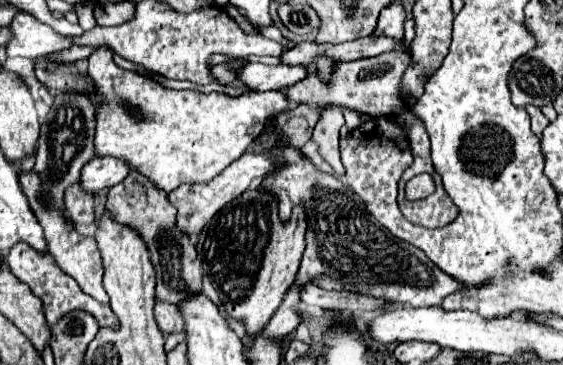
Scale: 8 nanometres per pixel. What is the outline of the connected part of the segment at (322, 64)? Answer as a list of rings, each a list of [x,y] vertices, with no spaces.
[[[316,56],[316,72],[320,72],[320,78],[322,80],[330,80],[330,72],[332,72],[332,68],[334,68],[334,62],[330,60],[330,58],[326,58],[326,56]]]

